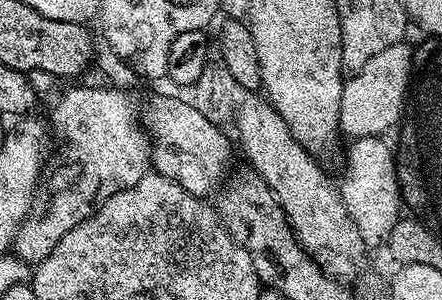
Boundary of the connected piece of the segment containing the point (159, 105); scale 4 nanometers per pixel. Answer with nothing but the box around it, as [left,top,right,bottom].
[143,97,235,199]

